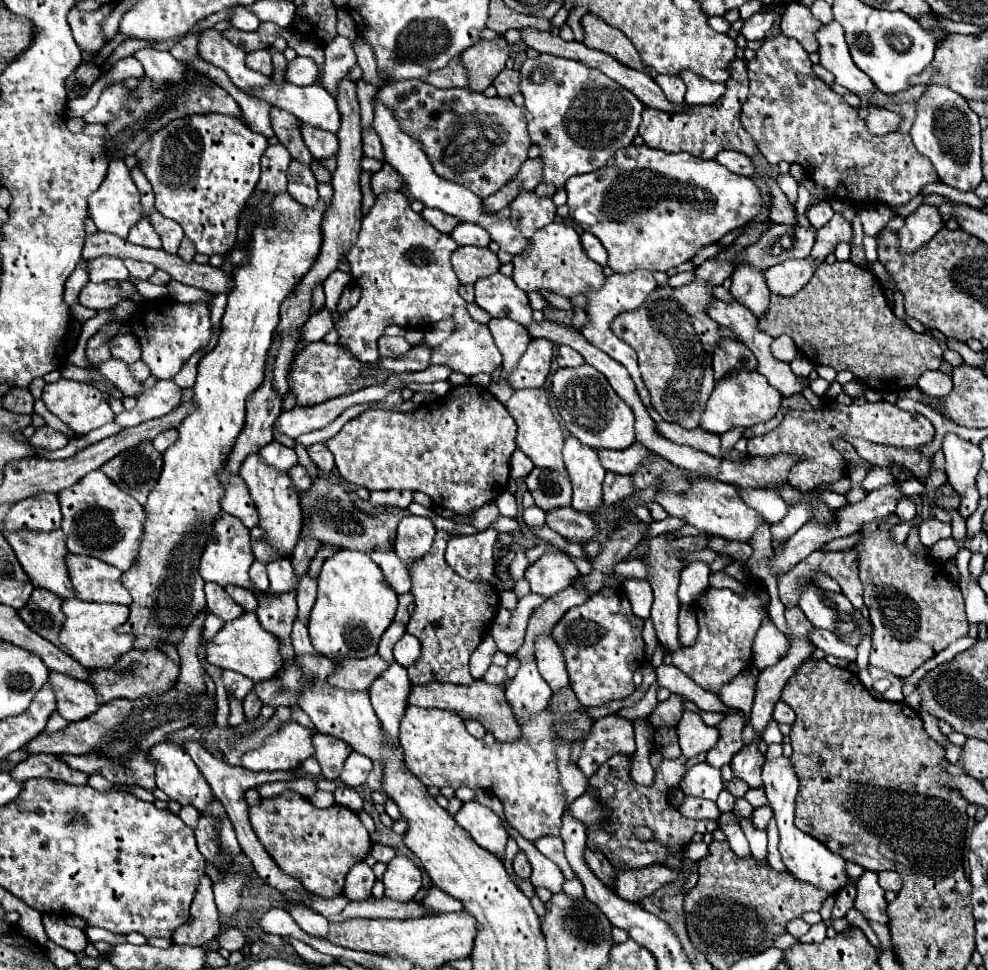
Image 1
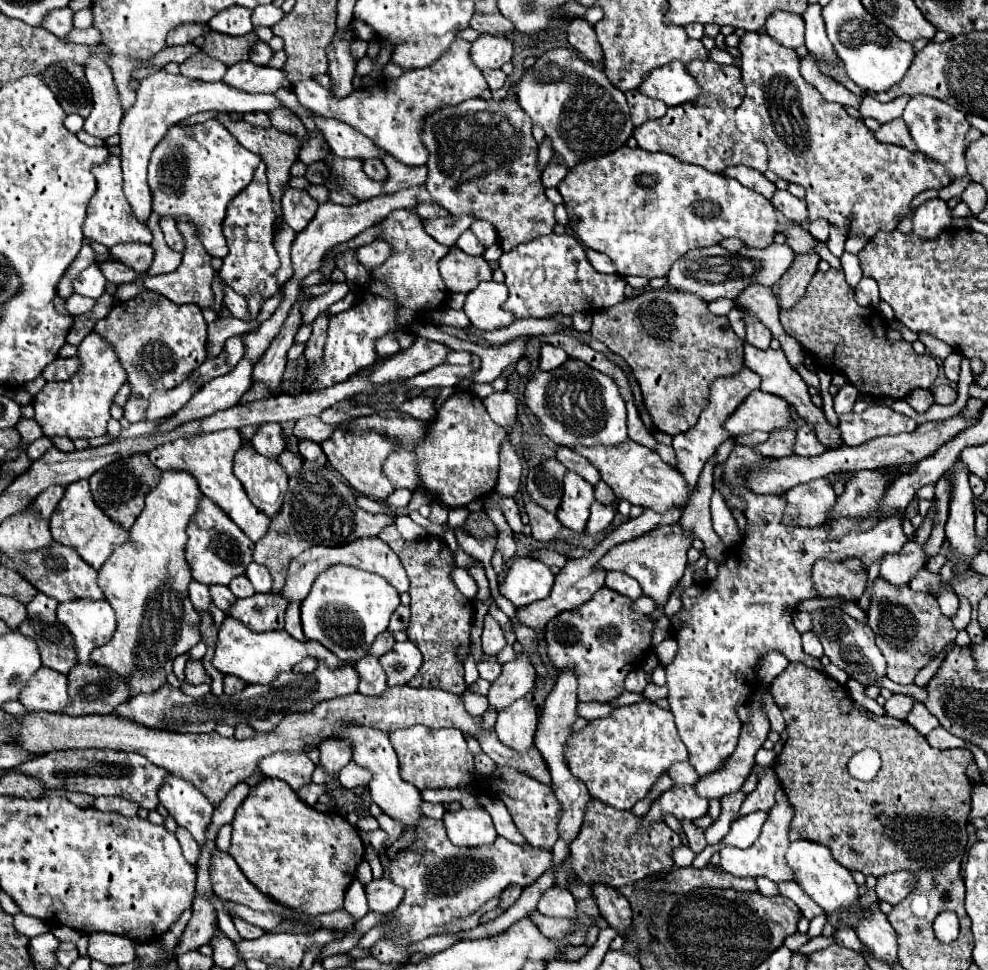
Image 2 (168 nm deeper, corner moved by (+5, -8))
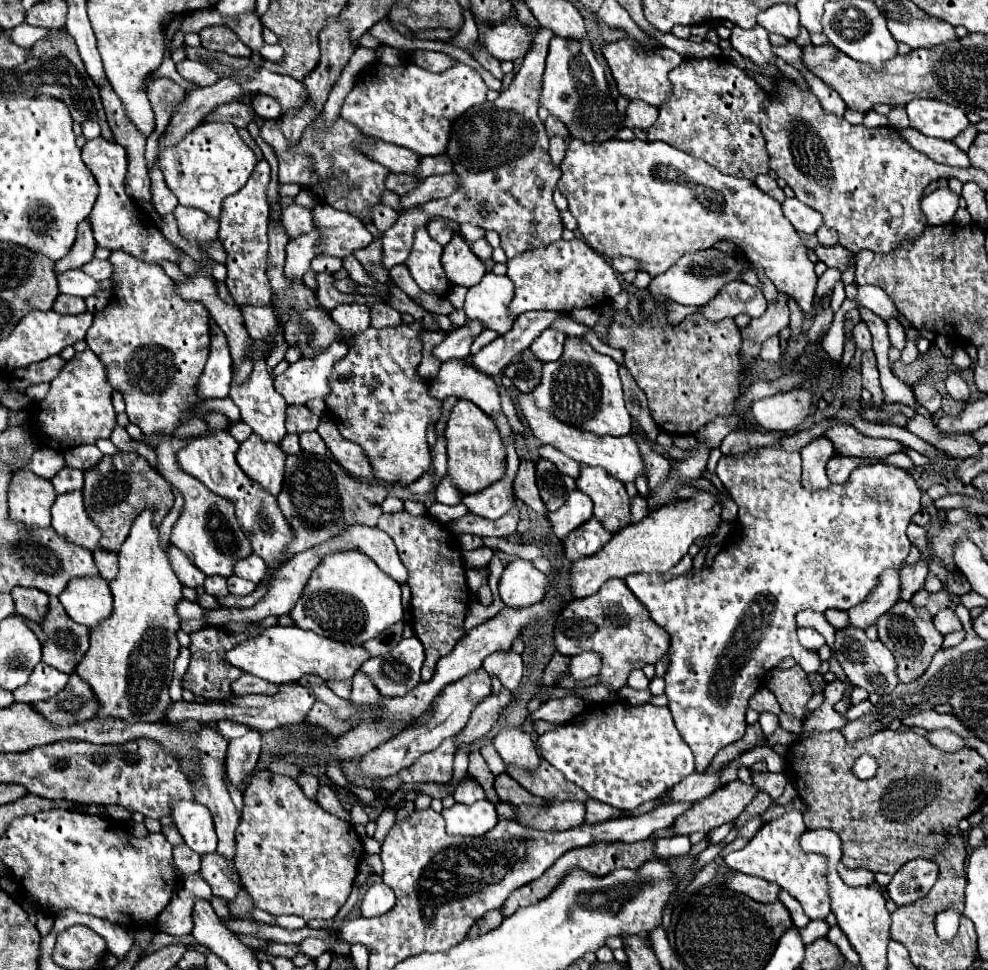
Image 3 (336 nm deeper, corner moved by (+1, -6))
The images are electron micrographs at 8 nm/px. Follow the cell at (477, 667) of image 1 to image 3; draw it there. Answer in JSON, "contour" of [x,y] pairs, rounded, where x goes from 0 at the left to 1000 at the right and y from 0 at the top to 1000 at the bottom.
{"contour":[[[486,564],[480,568],[470,568],[470,580],[474,587],[484,587],[484,585],[492,585],[498,576],[498,566],[494,564]]]}

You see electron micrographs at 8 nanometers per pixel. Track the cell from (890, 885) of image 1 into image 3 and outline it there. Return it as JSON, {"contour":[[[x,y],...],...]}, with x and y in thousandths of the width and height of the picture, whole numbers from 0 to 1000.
{"contour":[[[925,886],[919,888],[913,896],[909,896],[901,908],[899,923],[911,933],[921,933],[927,927],[933,927],[949,906],[949,892],[941,886]]]}

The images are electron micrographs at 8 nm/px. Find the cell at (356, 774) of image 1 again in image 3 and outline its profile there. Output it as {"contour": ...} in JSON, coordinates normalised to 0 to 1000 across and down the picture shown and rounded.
{"contour":[[[488,688],[484,692],[472,696],[472,700],[464,700],[464,704],[449,708],[447,716],[443,716],[443,721],[439,721],[435,727],[435,729],[439,729],[439,737],[435,737],[435,745],[431,745],[431,749],[415,749],[415,754],[405,754],[395,764],[387,766],[379,774],[370,776],[362,789],[364,797],[368,797],[372,801],[393,801],[393,799],[401,799],[407,793],[415,791],[425,778],[441,772],[449,762],[464,758],[470,752],[470,747],[474,745],[480,729],[488,721],[492,721],[496,714],[498,714],[496,696]]]}

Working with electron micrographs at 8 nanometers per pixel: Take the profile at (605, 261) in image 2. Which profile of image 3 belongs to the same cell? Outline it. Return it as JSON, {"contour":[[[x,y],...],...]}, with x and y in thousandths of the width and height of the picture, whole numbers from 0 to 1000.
{"contour":[[[623,265],[623,267],[619,267],[619,275],[621,275],[626,281],[634,281],[634,279],[648,279],[646,269],[642,269],[642,267],[638,267],[638,265]]]}

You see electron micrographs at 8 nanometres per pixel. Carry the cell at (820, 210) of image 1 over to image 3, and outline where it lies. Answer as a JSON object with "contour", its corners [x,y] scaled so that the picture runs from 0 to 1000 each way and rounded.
{"contour":[[[832,234],[832,236],[826,240],[826,244],[828,244],[828,251],[834,253],[834,255],[842,255],[842,253],[848,251],[848,242],[844,242],[844,238],[840,238],[838,234]]]}

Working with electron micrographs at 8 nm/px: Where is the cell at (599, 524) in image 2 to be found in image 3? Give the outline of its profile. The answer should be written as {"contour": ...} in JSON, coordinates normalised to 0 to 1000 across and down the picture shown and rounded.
{"contour":[[[597,535],[593,537],[589,543],[581,545],[573,556],[571,556],[571,572],[577,578],[589,576],[589,574],[597,574],[601,572],[607,564],[611,564],[617,558],[617,549],[611,547],[611,543],[607,541],[605,535]]]}

